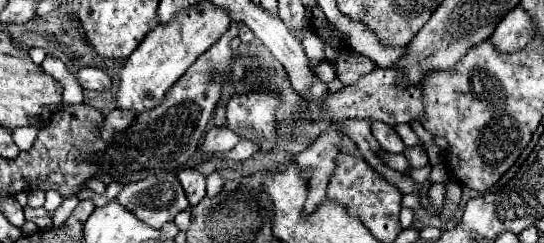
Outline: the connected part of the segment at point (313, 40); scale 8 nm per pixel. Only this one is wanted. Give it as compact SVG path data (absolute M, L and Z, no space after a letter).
M313 28L307 29L301 41L307 57L313 62L326 61L323 43Z

